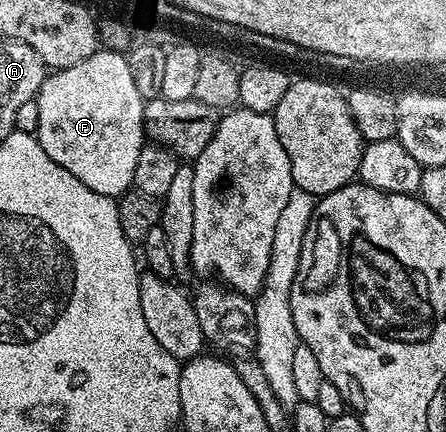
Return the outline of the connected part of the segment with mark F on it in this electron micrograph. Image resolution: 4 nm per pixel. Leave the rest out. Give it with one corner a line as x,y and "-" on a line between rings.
98,50
91,58
50,71
36,94
39,108
37,140
47,150
47,158
59,162
63,170
71,170
83,186
91,186
95,194
120,197
133,188
135,162
139,162
139,150
147,143
145,134
145,99
139,94
131,79
128,59
117,50

